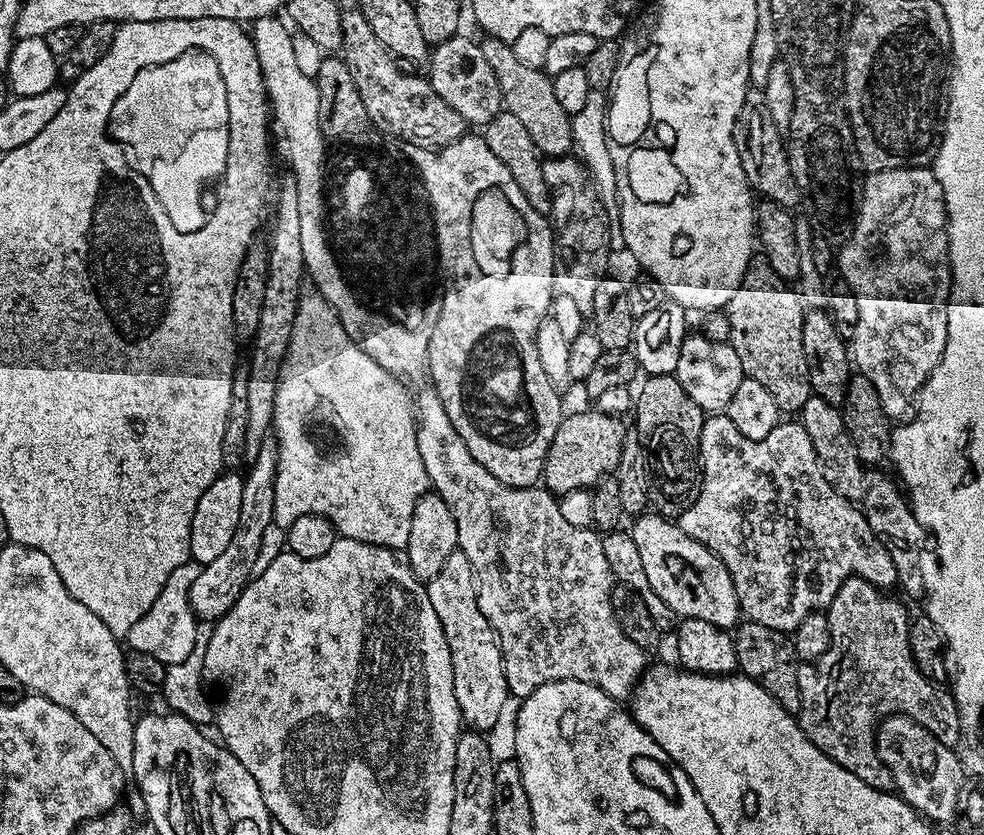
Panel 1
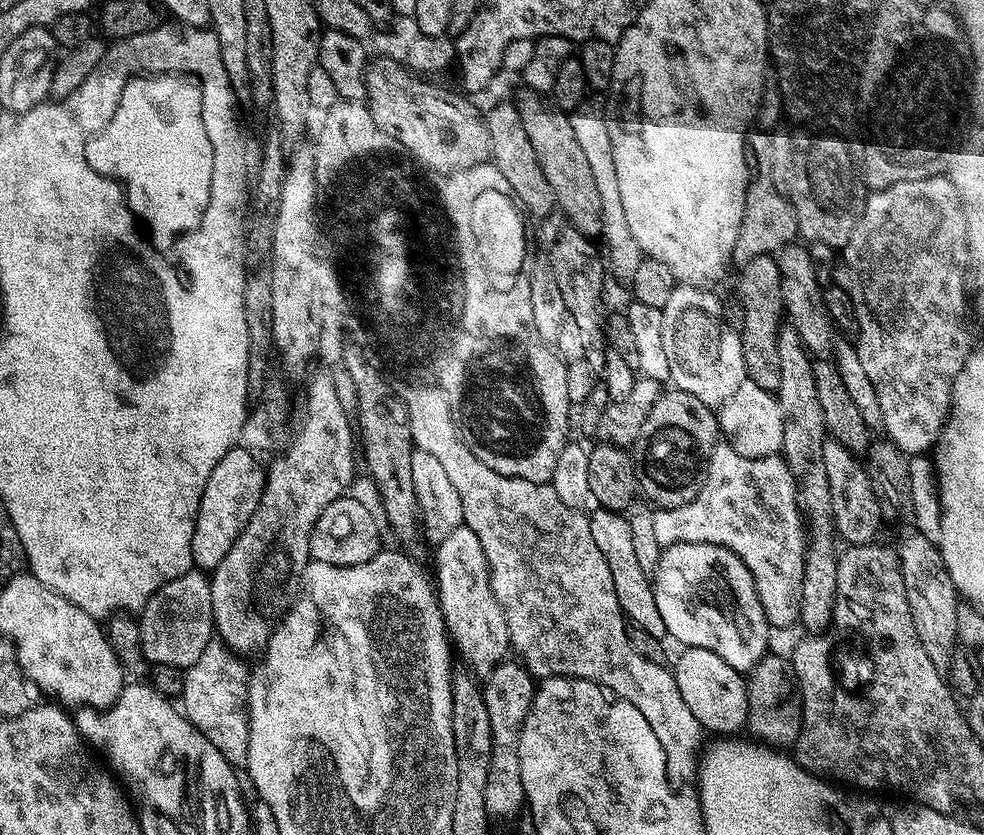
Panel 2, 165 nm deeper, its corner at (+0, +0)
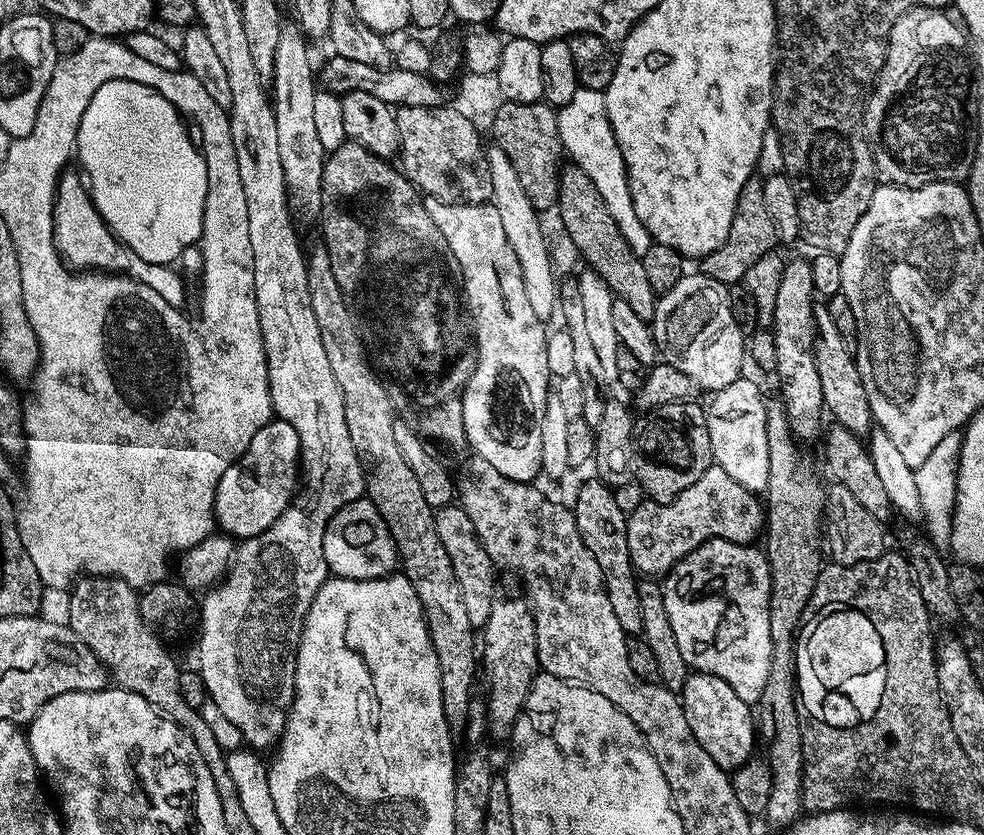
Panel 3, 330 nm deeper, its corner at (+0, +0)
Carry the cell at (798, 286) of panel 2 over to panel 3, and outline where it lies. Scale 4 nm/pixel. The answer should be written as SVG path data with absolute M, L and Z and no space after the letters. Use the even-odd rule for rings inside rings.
M817 303L814 318L816 319L815 361L818 362L818 379L822 381L822 398L827 415L835 423L853 432L855 436L867 437L874 427L874 421L870 410L870 398L866 398L866 386L862 386L853 349L846 342L846 338L842 338L838 326L834 326L834 318L830 318L827 303Z

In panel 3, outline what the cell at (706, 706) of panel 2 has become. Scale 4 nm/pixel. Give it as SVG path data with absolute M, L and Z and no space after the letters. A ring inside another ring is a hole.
M693 671L678 695L680 705L684 707L686 722L690 722L694 738L698 738L698 746L702 746L702 750L706 750L706 754L710 754L710 758L714 758L720 768L735 770L753 759L752 747L758 744L754 712L749 704L738 698L738 694L734 694L734 686L730 686L730 682L709 672Z

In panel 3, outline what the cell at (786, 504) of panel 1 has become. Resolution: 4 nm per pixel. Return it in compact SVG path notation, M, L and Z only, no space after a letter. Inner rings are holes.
M715 462L682 494L678 494L674 499L667 502L644 502L633 512L627 513L628 517L628 549L632 559L632 567L644 578L660 578L671 572L672 568L686 554L690 554L700 544L705 544L707 540L729 540L735 544L751 545L756 535L763 533L766 528L766 508L761 497L755 492L746 490L722 470Z

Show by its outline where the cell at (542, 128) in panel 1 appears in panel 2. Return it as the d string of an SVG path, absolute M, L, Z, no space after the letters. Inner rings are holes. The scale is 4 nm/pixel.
M520 90L514 97L514 103L522 118L522 126L526 129L526 138L530 138L530 146L534 146L538 166L542 166L542 174L546 174L550 190L554 190L557 209L561 213L564 211L567 223L582 235L589 238L599 237L602 226L602 197L598 194L598 185L594 182L594 174L586 163L578 138L574 138L574 126L569 113L560 111L539 92Z

